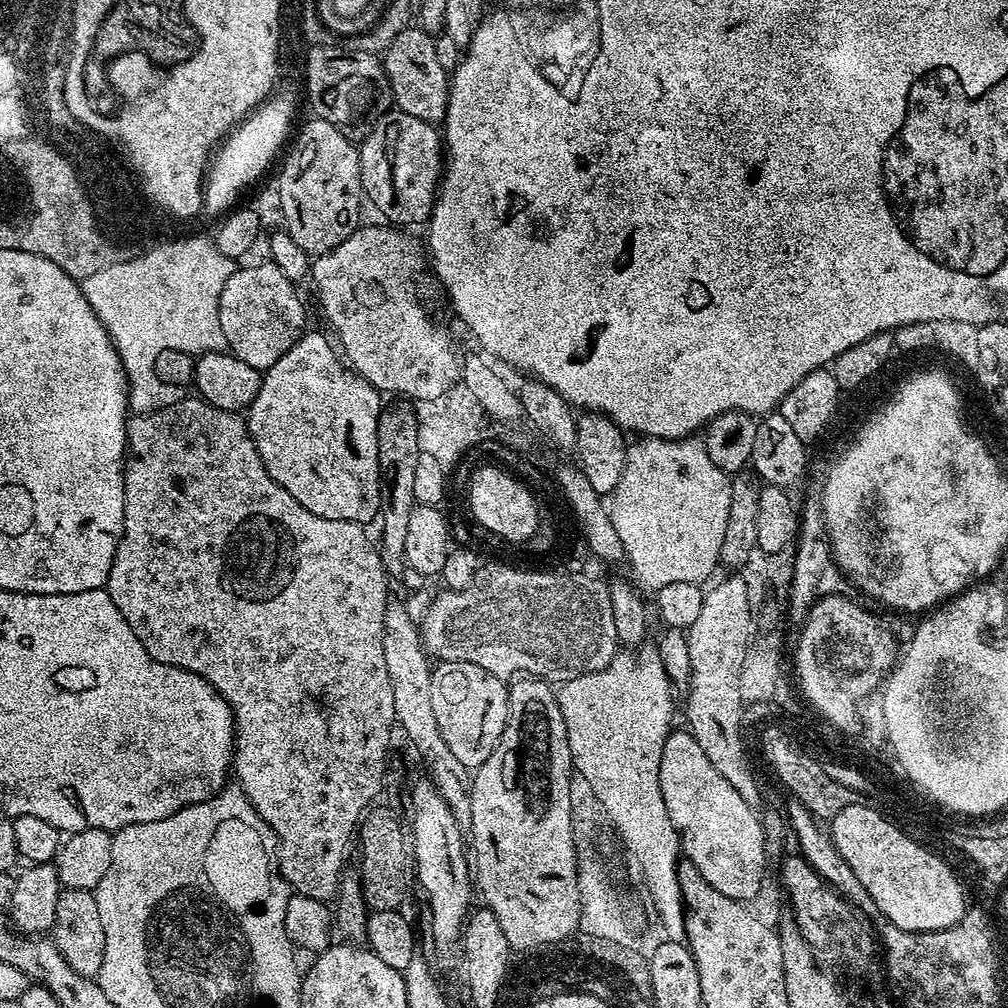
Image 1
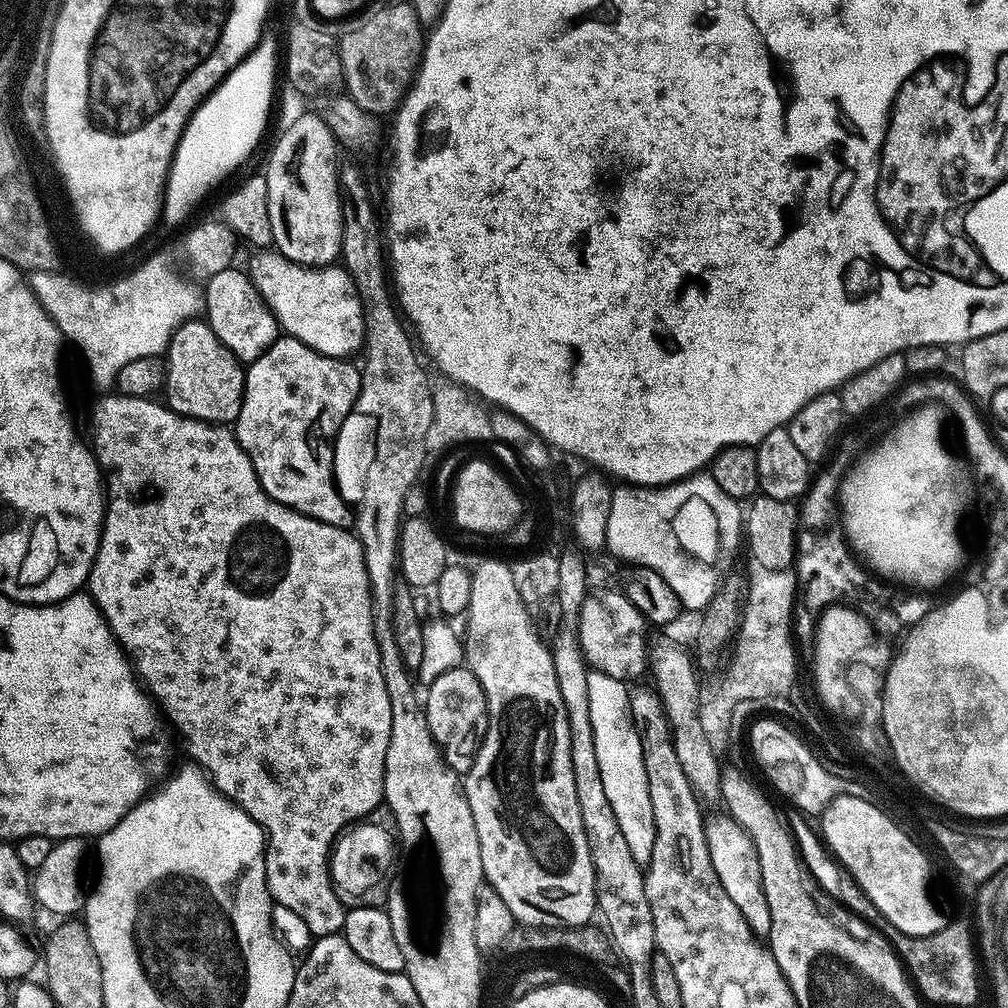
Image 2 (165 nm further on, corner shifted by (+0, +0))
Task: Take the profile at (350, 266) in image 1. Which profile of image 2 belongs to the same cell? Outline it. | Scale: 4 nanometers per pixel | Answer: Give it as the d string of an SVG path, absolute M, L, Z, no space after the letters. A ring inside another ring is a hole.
M264 246L253 252L256 253L249 258L246 265L248 277L252 279L258 294L274 314L277 325L287 335L327 356L348 358L353 355L351 352L361 351L364 343L364 307L360 304L350 274L343 266L308 268L304 264L286 258L272 246Z

